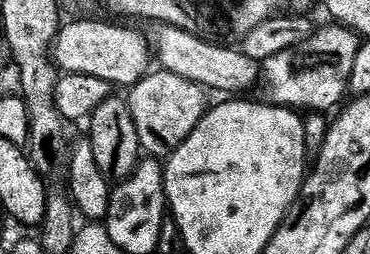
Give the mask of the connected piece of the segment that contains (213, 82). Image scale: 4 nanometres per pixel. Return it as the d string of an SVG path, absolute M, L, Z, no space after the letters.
M162 25L158 31L158 47L156 43L156 59L165 70L176 73L188 81L200 84L203 89L216 91L230 91L226 93L246 93L246 90L256 79L255 64L240 49L230 45L219 45L214 41L207 41L201 34L193 30L185 31L179 25Z

